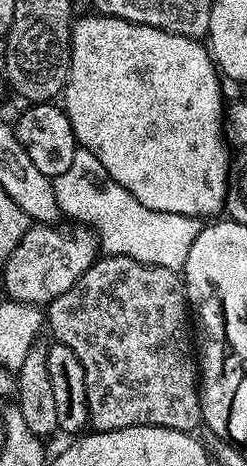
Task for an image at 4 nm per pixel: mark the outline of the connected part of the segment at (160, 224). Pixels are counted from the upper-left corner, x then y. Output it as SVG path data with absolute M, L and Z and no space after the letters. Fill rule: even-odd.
M76 149L69 169L61 172L61 176L53 181L61 214L91 227L99 238L102 253L107 256L120 254L150 266L179 272L185 260L189 260L189 248L193 248L193 240L197 240L204 227L204 223L193 216L145 208L137 196L107 177L101 160L97 160L92 150Z

